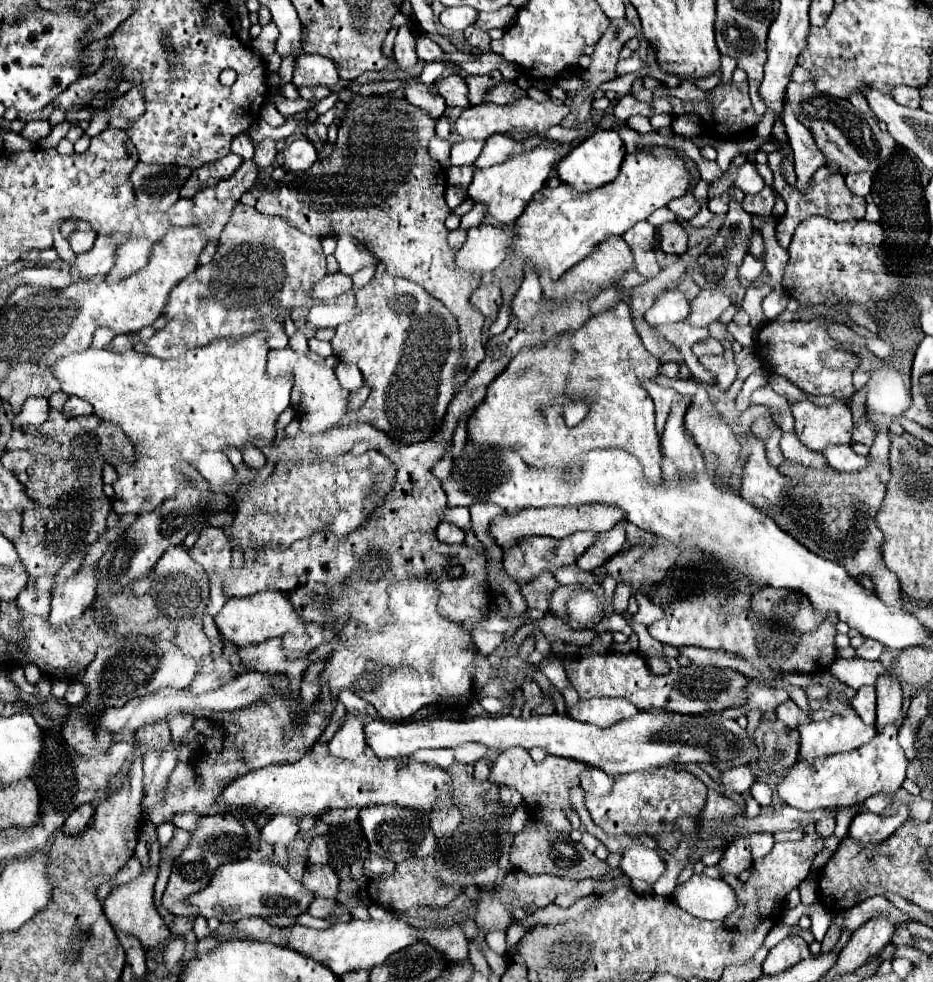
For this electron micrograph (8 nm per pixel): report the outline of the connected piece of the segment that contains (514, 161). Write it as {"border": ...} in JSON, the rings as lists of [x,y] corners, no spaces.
{"border":[[[536,146],[528,152],[522,152],[502,164],[490,168],[480,168],[474,172],[474,180],[468,186],[468,196],[476,204],[484,204],[486,212],[500,224],[512,224],[522,212],[528,200],[546,184],[546,178],[554,164],[560,160],[556,148]]]}

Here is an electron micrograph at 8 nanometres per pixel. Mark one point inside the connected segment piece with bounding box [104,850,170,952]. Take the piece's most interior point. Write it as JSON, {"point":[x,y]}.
{"point":[130,908]}

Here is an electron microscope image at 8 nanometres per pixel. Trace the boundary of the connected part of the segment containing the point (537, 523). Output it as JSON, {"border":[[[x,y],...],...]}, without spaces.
{"border":[[[586,504],[586,506],[548,506],[548,508],[526,508],[512,516],[498,516],[490,522],[490,538],[500,546],[508,548],[514,542],[526,538],[526,536],[552,536],[552,538],[566,538],[578,530],[590,530],[590,532],[604,532],[616,526],[616,522],[624,520],[624,512],[620,508],[614,508],[610,504]]]}

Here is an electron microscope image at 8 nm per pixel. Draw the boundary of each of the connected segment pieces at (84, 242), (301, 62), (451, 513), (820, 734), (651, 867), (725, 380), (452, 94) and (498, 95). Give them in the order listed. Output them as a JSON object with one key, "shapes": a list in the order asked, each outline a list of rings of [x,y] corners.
{"shapes":[[[[76,230],[68,236],[68,242],[70,242],[70,248],[76,252],[76,254],[82,254],[86,252],[88,248],[92,248],[96,240],[96,232],[82,232],[82,230]]],[[[300,54],[296,60],[296,70],[294,70],[294,86],[302,88],[314,88],[314,86],[326,86],[332,88],[338,84],[338,68],[332,60],[318,56],[318,54]]],[[[446,506],[442,512],[442,520],[452,522],[460,528],[468,528],[470,526],[470,512],[468,512],[468,508],[448,508]]],[[[854,710],[832,716],[822,722],[806,722],[798,726],[800,750],[798,758],[812,764],[814,758],[850,752],[868,744],[876,736],[874,726],[866,726]]],[[[632,844],[622,854],[620,868],[630,880],[644,880],[646,884],[654,884],[664,874],[666,864],[656,850],[644,848],[642,844]]],[[[700,356],[700,364],[716,376],[716,386],[728,390],[736,378],[736,364],[724,360],[724,356]]],[[[448,76],[442,82],[438,82],[438,92],[446,100],[446,106],[458,106],[458,108],[470,106],[468,86],[460,76]]],[[[500,82],[496,88],[492,88],[486,96],[486,101],[506,105],[513,103],[516,99],[526,96],[526,90],[516,86],[514,82]]]]}

